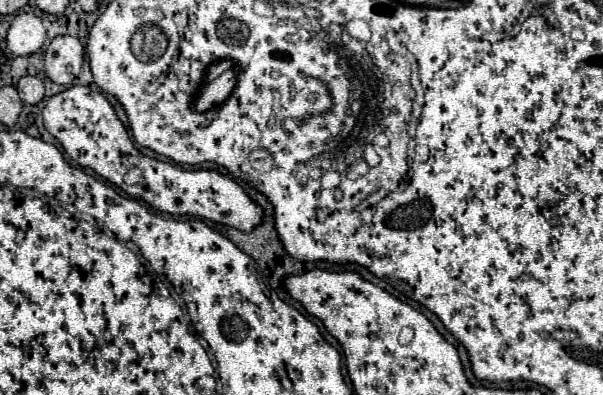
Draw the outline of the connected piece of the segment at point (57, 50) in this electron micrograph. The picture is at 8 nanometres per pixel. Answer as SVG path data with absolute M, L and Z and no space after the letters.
M56 36L44 54L46 74L56 84L72 84L84 64L84 46L74 36Z

